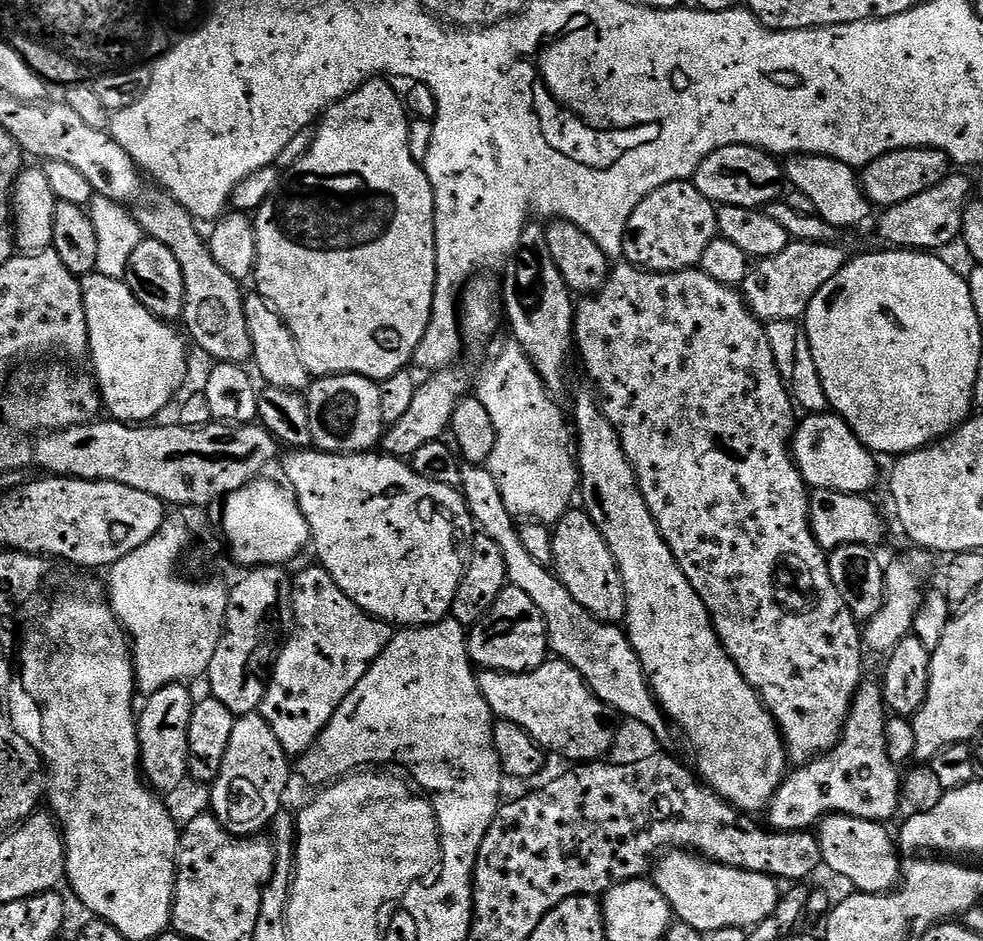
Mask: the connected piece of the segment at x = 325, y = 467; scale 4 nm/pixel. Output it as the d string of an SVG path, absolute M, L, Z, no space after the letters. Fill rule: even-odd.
M288 450L284 456L284 476L287 487L296 495L298 506L312 531L311 547L316 547L319 567L325 568L342 589L363 612L375 616L377 620L386 620L393 626L427 626L436 624L451 613L452 603L458 586L464 577L464 568L468 565L468 556L472 552L474 525L472 515L464 501L464 495L450 486L438 486L438 482L426 482L403 459L381 454L379 451L350 452L337 454L319 450Z

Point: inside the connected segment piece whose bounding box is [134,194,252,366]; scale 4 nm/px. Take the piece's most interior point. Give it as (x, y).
(214, 313)

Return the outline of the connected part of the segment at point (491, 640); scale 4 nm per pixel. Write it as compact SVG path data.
M505 586L502 594L498 594L498 602L486 613L481 620L471 625L468 632L468 656L477 669L489 672L533 672L538 666L542 666L549 659L548 627L542 618L542 610L530 602L530 594L522 594L522 590L511 586Z

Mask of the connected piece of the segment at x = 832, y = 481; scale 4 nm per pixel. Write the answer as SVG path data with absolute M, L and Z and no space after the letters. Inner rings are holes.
M831 411L805 415L796 425L791 450L796 468L802 474L804 483L812 490L821 488L862 496L871 493L880 476L877 457L872 449L856 437L852 427L842 417Z

